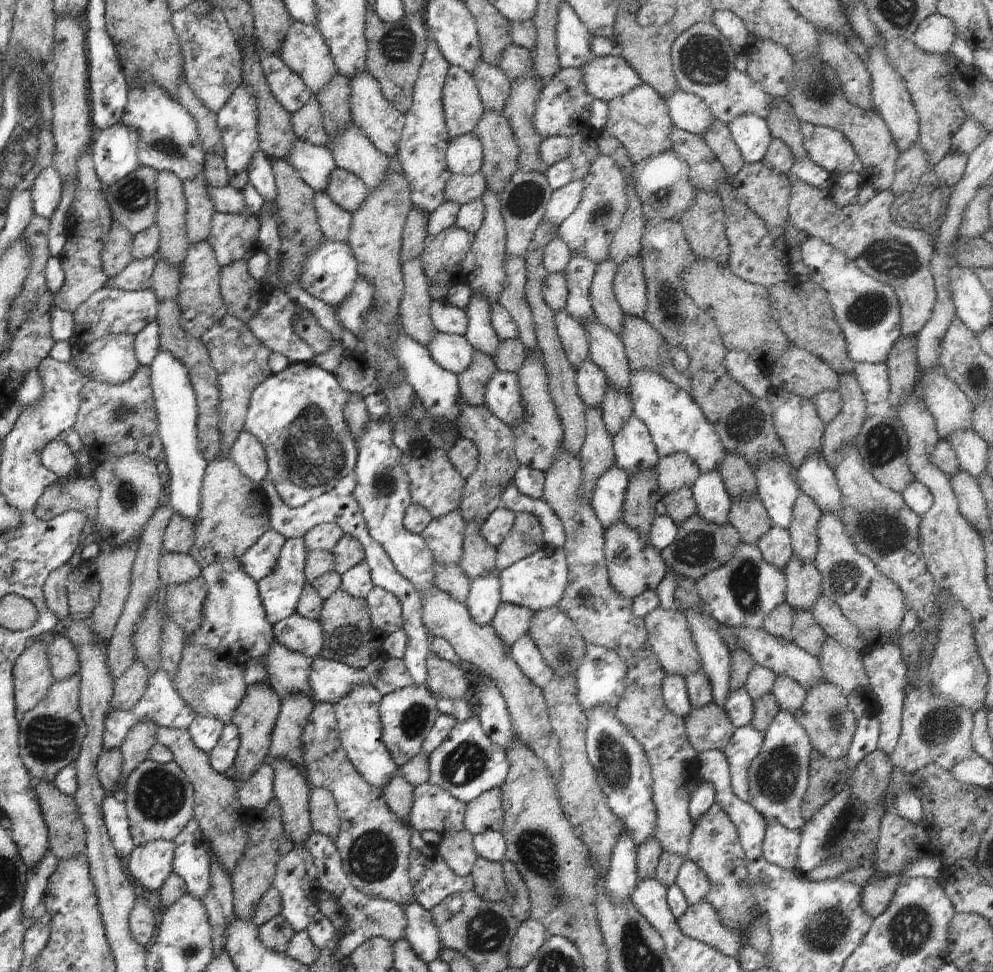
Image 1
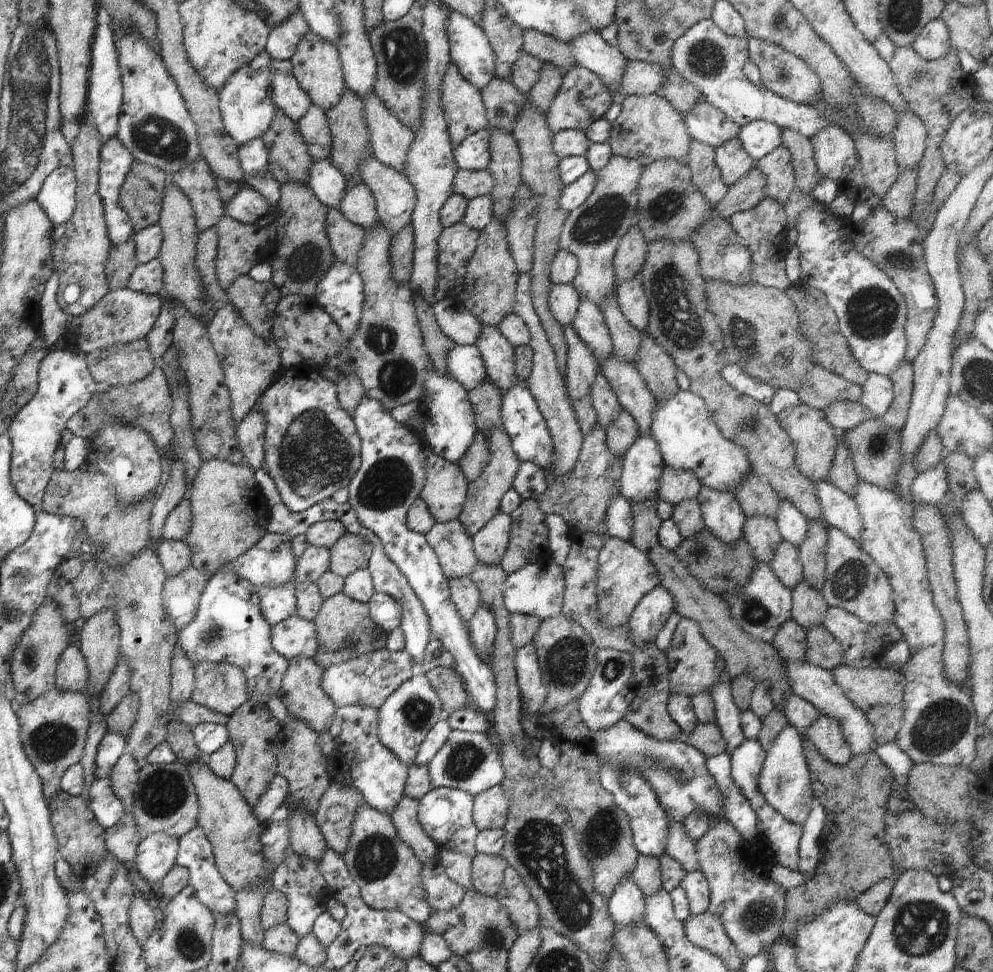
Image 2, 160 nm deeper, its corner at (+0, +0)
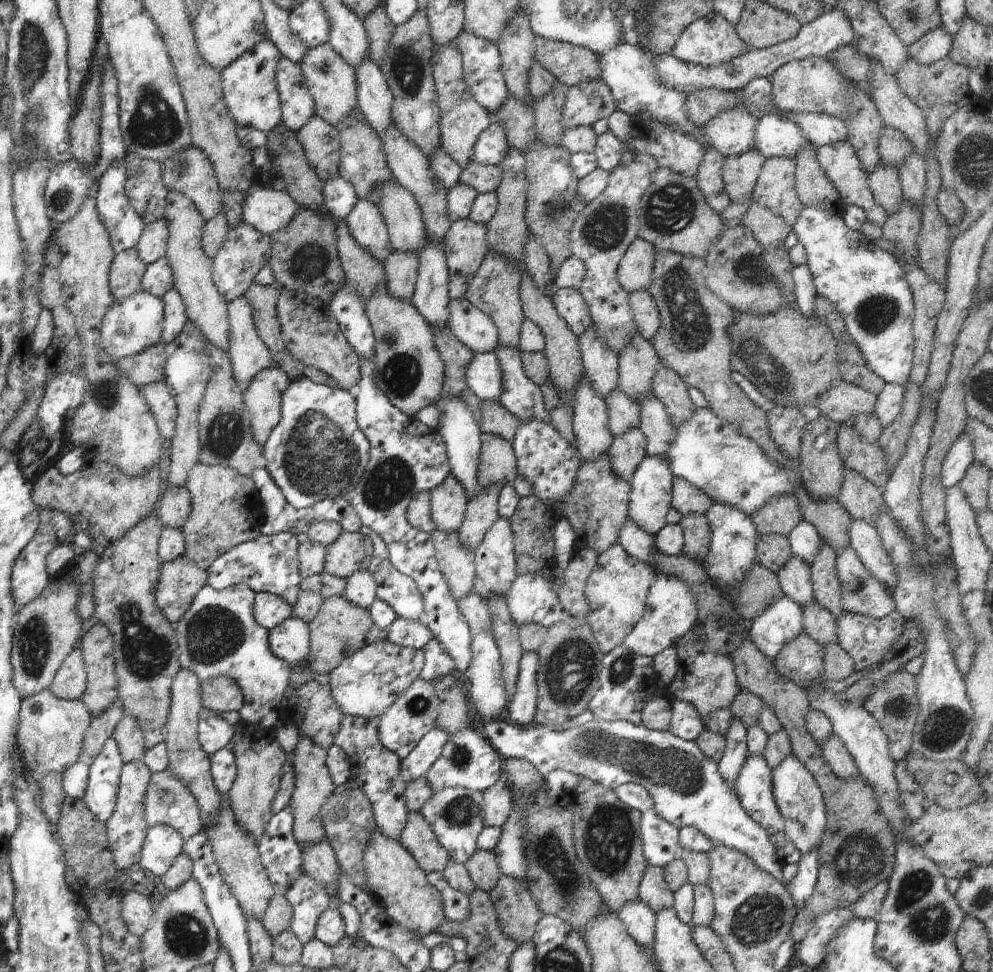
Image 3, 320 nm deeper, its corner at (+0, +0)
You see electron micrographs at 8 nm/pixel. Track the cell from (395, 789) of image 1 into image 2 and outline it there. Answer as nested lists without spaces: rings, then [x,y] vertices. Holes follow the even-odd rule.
[[[403,794],[390,816],[398,836],[405,842],[422,863],[430,862],[439,856],[440,846],[434,842],[420,826],[417,819],[418,799]]]

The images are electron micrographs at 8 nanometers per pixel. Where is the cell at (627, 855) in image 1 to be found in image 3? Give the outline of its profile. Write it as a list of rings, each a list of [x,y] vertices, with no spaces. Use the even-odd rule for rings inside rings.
[[[640,900],[630,901],[618,912],[628,934],[641,946],[652,947],[655,939],[655,912]]]

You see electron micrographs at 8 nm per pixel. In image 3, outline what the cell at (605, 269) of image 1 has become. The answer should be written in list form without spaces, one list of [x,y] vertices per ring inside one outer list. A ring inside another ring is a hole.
[[[636,332],[618,355],[619,377],[617,388],[633,400],[639,400],[649,393],[661,360],[650,341]]]

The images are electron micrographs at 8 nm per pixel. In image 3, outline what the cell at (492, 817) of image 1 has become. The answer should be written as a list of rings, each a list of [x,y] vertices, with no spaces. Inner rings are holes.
[[[504,777],[483,790],[483,823],[485,827],[501,827],[513,809],[513,800]]]

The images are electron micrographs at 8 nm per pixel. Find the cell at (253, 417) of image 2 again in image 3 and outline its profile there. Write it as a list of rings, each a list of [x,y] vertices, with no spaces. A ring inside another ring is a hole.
[[[272,366],[256,374],[243,392],[251,431],[261,447],[281,419],[282,393],[290,383],[291,380],[286,373]]]

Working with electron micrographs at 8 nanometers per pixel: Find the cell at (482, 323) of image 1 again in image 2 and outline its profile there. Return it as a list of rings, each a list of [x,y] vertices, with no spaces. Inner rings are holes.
[[[484,325],[475,344],[480,351],[487,378],[505,393],[519,382],[514,364],[514,347],[498,328]]]

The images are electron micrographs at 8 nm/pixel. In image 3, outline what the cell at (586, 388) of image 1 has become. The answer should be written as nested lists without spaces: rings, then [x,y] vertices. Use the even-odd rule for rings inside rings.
[[[614,389],[605,399],[611,435],[619,437],[640,424],[640,405],[619,389]]]

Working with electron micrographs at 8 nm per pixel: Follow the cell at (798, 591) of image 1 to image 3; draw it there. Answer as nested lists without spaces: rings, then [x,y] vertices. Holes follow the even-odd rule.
[[[818,602],[808,603],[803,610],[804,632],[822,646],[839,644],[837,620]]]

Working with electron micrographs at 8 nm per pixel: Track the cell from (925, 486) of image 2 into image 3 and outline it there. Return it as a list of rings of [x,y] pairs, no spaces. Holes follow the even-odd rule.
[[[964,429],[946,453],[941,466],[941,481],[945,490],[959,484],[974,461],[974,441]]]

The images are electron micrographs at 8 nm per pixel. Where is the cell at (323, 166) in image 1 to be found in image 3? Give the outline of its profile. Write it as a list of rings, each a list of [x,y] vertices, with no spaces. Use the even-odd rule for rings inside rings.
[[[340,176],[323,182],[322,194],[326,212],[338,220],[346,220],[358,202],[354,187]]]

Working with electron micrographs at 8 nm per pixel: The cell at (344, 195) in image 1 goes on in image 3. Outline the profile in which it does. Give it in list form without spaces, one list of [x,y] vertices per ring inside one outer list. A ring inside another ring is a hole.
[[[358,199],[345,221],[354,240],[378,262],[384,264],[387,256],[393,253],[393,246],[378,206]]]

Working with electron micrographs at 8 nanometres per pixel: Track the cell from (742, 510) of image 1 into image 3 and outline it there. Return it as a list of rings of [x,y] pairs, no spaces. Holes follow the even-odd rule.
[[[758,535],[757,537],[758,562],[777,574],[792,556],[789,540],[782,535]]]

